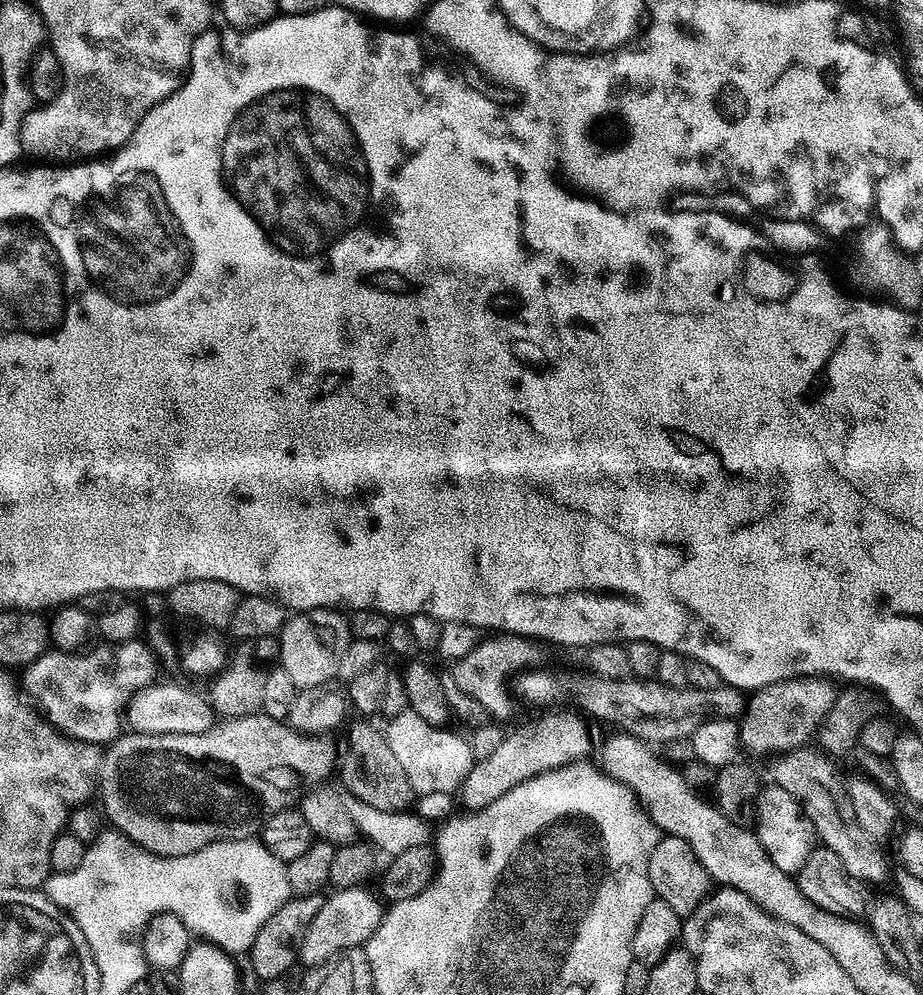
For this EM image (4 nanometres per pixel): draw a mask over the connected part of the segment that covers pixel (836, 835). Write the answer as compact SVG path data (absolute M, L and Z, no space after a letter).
M805 746L796 748L771 764L771 783L786 790L786 794L800 803L800 809L814 826L817 841L823 847L834 850L842 866L846 866L846 871L861 884L871 886L882 883L888 876L888 860L880 849L881 841L875 840L866 834L866 830L862 830L862 826L858 826L858 818L854 818L854 806L850 806L850 798L846 794L845 777L840 776L836 769L837 761L815 747Z

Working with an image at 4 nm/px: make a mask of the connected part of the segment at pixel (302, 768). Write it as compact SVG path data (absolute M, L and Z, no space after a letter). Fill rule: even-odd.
M263 714L224 718L202 734L121 734L100 757L98 797L104 803L102 812L115 831L155 856L185 856L214 842L247 840L255 837L271 816L285 811L292 799L293 803L309 788L323 785L331 772L333 775L338 752L324 740L299 734L285 721ZM232 783L248 800L236 796Z

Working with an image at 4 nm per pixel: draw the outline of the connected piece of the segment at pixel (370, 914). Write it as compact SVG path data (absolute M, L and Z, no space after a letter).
M365 887L342 888L333 891L325 899L322 910L314 914L314 922L310 922L310 930L306 930L306 938L302 938L300 947L301 965L311 970L322 966L327 960L333 960L341 952L347 952L349 948L360 948L367 945L368 939L378 930L380 920L384 917L385 909L380 908L376 902L377 897L366 894Z

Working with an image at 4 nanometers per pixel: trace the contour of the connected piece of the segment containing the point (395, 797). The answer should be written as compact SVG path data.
M372 722L360 723L364 724L347 725L348 745L345 746L344 752L342 748L342 755L338 760L338 776L340 772L341 778L344 779L343 787L348 787L353 797L369 803L376 810L403 813L414 800L410 778L406 778L402 762L394 758L394 750L390 750L387 735L381 729L379 732Z

